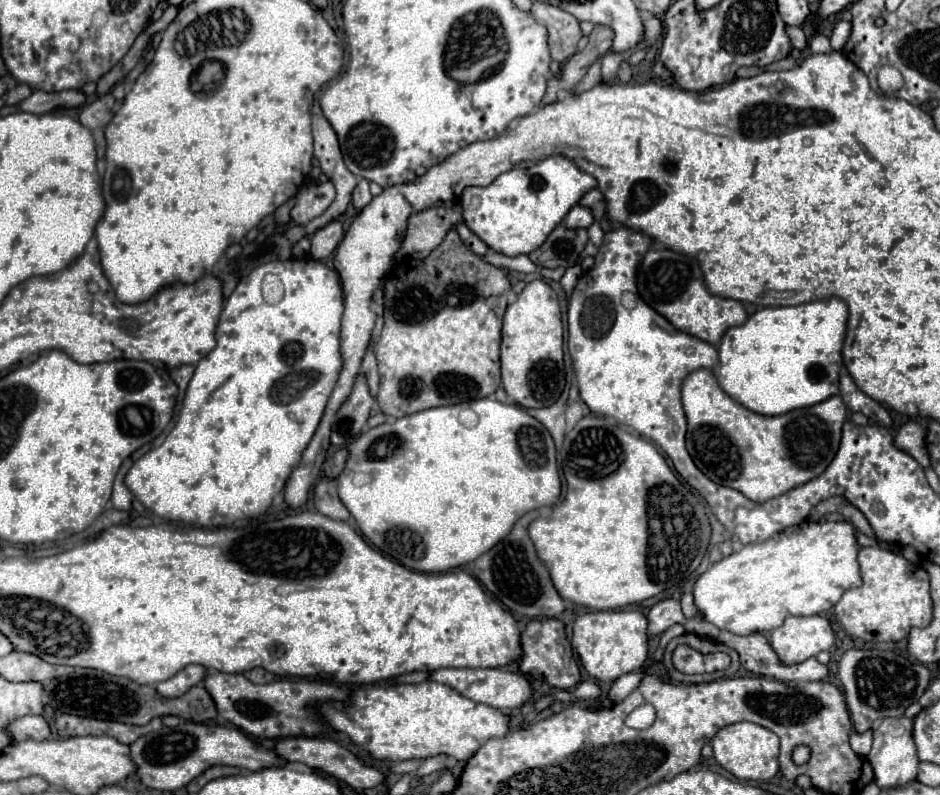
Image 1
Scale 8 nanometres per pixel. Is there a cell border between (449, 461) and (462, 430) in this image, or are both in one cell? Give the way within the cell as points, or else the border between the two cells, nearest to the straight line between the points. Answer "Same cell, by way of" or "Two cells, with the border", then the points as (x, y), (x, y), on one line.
Same cell, by way of (452, 463), (471, 454)

